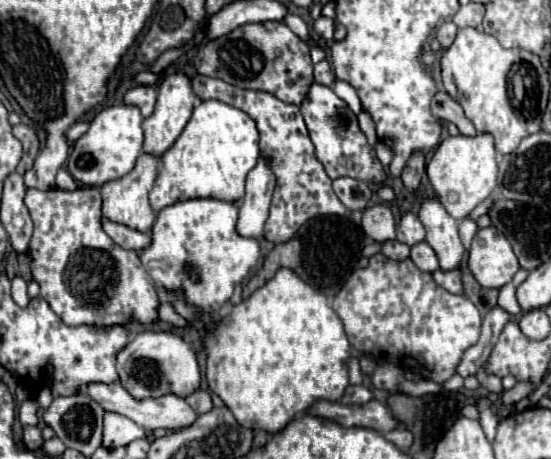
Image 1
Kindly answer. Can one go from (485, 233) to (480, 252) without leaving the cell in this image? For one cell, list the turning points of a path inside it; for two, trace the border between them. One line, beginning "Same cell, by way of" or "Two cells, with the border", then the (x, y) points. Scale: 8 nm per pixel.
Same cell, by way of (489, 250)

